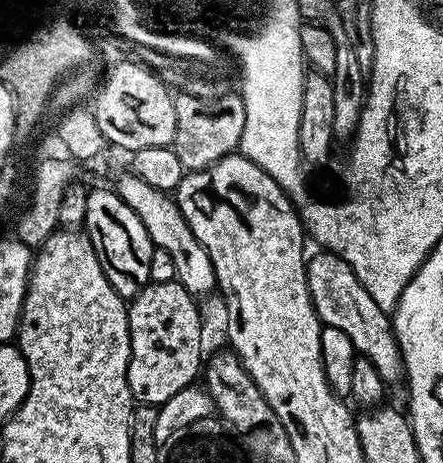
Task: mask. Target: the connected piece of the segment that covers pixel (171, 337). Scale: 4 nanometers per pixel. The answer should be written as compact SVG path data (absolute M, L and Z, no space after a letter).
M176 280L151 282L129 303L130 363L126 379L130 385L130 397L135 403L159 407L172 400L176 392L191 385L199 377L204 366L202 358L202 318L198 315L195 295L189 294Z

